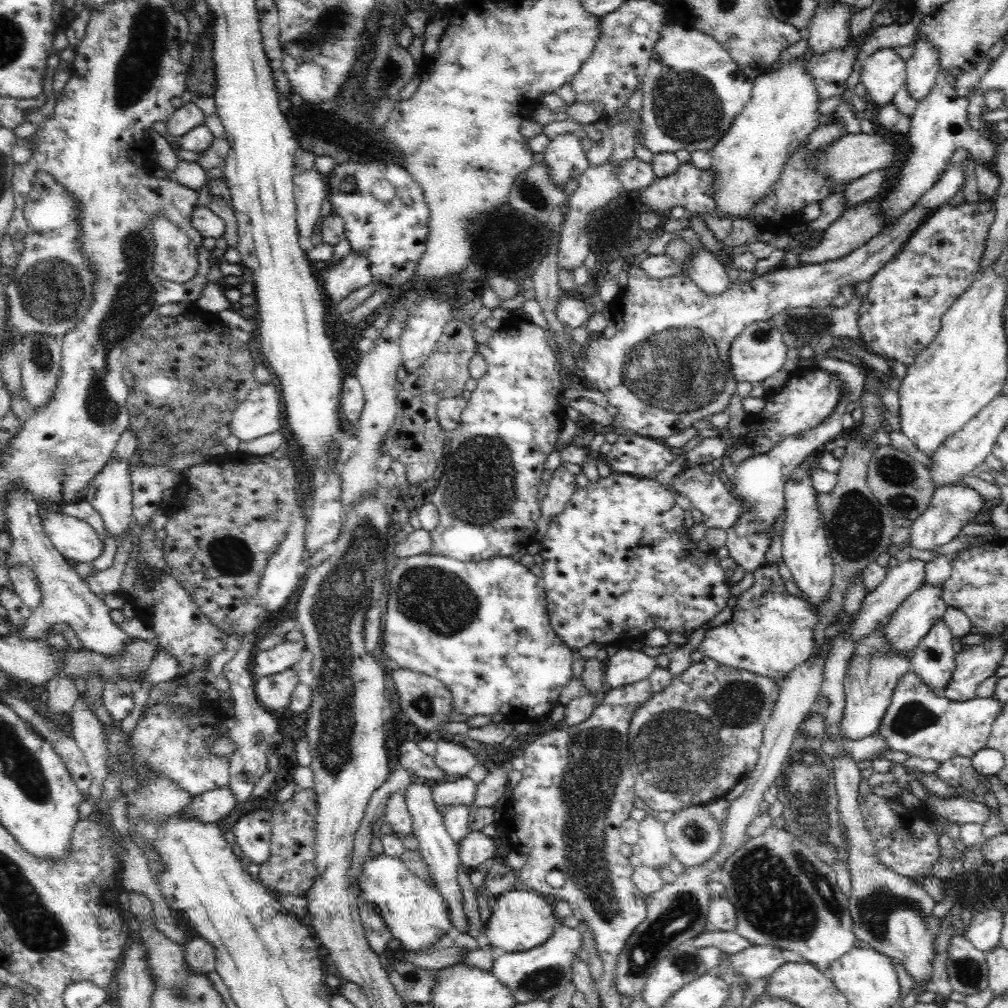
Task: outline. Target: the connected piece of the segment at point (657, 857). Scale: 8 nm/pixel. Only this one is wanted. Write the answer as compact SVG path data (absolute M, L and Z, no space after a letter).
M648 814L639 822L640 858L642 864L656 870L668 865L672 859L671 846L666 838L665 826L654 814Z

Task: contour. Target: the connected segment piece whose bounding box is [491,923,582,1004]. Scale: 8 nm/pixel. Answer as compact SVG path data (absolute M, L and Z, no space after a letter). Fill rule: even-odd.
M560 924L546 942L524 952L505 952L493 959L492 974L498 982L510 989L516 1004L524 1004L535 1000L548 1000L561 991L561 987L573 982L571 966L574 958L582 950L582 933L577 928Z

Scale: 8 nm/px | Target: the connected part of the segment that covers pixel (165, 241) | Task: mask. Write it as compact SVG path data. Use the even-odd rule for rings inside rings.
M164 215L152 217L147 224L147 229L155 244L152 271L156 277L174 283L184 283L196 276L200 268L199 254L196 245L182 229L179 229Z

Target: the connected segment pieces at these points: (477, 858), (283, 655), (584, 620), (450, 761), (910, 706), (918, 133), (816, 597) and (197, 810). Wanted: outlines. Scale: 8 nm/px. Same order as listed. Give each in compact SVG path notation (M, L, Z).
M472 830L459 842L460 863L466 867L468 872L479 868L482 862L494 856L496 846L493 839L493 837L484 835L482 831Z
M286 641L269 650L257 650L253 656L252 675L254 678L270 676L300 662L305 643Z
M611 472L606 478L599 477L597 480L589 481L586 488L577 488L570 500L564 506L564 512L558 516L552 516L546 536L540 541L540 556L543 558L541 564L544 581L544 591L546 591L546 608L548 609L548 622L552 625L552 630L556 632L570 649L579 650L588 644L598 644L609 646L610 644L620 644L627 640L643 637L646 632L654 628L662 628L666 634L678 632L678 634L693 633L700 626L704 626L708 620L712 620L718 612L722 612L726 607L726 601L730 598L730 575L729 570L718 565L719 558L716 551L710 550L704 554L697 550L694 544L686 535L684 527L684 510L676 504L674 497L656 479L647 479L644 476L630 476Z
M435 737L437 752L433 760L445 772L448 780L467 777L479 760L466 746L456 744L447 737Z
M910 670L898 680L892 702L876 731L884 737L889 750L908 753L909 758L928 758L939 764L958 757L972 759L978 750L987 748L992 724L1002 706L1004 703L994 697L976 697L966 702L948 700L932 692Z
M939 72L939 74L938 74L938 75L937 75L937 79L936 79L936 80L935 80L935 83L934 83L934 86L933 86L933 87L932 87L932 88L931 88L931 91L930 91L930 92L929 92L929 93L928 93L928 94L927 94L927 95L926 95L926 96L925 96L925 97L924 97L924 98L923 98L923 99L922 99L922 100L921 100L921 101L918 101L918 102L917 102L917 105L916 105L916 108L915 108L915 111L914 111L914 112L913 112L913 116L912 116L912 118L911 118L911 122L910 122L910 128L909 128L909 132L908 132L908 135L906 135L906 136L905 136L905 147L906 147L906 150L907 150L907 151L908 151L908 154L906 154L906 160L904 160L904 161L903 161L903 162L902 162L902 167L901 167L901 170L900 170L900 173L899 173L899 174L898 174L898 175L897 175L897 178L896 178L896 181L895 181L895 182L893 182L893 183L892 183L892 188L891 188L891 187L890 187L890 185L889 185L889 186L888 186L888 187L887 187L887 193L886 193L886 195L885 195L885 196L884 196L884 197L882 197L882 213L884 213L884 215L886 215L886 224L884 224L884 226L882 226L882 229L883 229L883 228L884 228L884 227L885 227L885 226L886 226L886 225L887 225L887 224L888 224L888 223L895 223L895 222L896 222L896 219L899 219L899 218L900 218L900 217L901 217L901 216L902 216L902 215L903 215L903 214L904 214L904 213L905 213L905 212L906 212L906 211L907 211L907 210L908 210L908 209L909 209L909 208L910 208L910 207L913 207L913 206L914 206L914 203L915 203L915 202L916 202L916 201L917 201L917 200L918 200L918 199L919 199L919 198L920 198L920 196L922 196L922 195L923 195L923 194L924 194L924 193L925 193L925 192L926 192L926 191L927 191L927 190L928 190L928 189L929 189L929 188L930 188L930 187L931 187L931 186L934 186L934 184L936 184L936 181L937 181L937 178L938 178L938 177L939 177L939 176L940 176L940 175L941 175L941 174L942 174L942 173L943 173L943 170L946 170L946 167L948 167L948 166L950 166L950 164L949 164L949 163L948 163L948 162L949 162L949 158L950 158L950 157L951 157L951 156L952 156L952 154L954 154L954 152L956 152L956 150L958 150L958 148L965 148L965 149L966 149L966 150L968 150L968 152L969 152L969 156L970 156L970 157L972 157L972 158L973 158L973 159L974 159L974 160L975 160L975 161L976 161L976 162L977 162L977 163L983 163L983 162L987 162L987 161L989 161L989 160L990 160L990 159L991 159L991 158L992 158L992 157L993 157L993 156L994 156L994 155L995 155L995 140L994 140L994 141L993 141L993 139L991 139L991 138L987 138L987 137L986 137L986 135L984 135L984 133L983 133L983 131L982 131L982 130L979 130L979 131L976 131L976 130L974 130L974 129L972 129L972 126L970 126L970 125L968 125L968 118L967 118L967 112L968 112L968 110L967 110L967 109L966 109L966 108L968 108L968 102L969 102L969 101L968 101L968 98L967 98L967 97L966 97L966 96L965 96L965 97L962 97L962 96L959 96L959 95L958 95L958 94L957 94L957 93L956 93L956 88L954 88L954 84L956 84L956 79L954 79L954 76L951 76L951 74L945 74L945 72Z
M800 464L793 469L790 480L786 483L785 513L782 523L782 559L792 573L792 581L805 594L804 600L812 607L816 607L819 619L819 606L823 603L825 596L831 587L833 575L833 560L831 551L827 544L824 525L822 525L822 513L818 509L818 492L812 485L812 477L808 469Z
M218 788L193 796L185 816L204 824L218 823L235 810L236 802L230 788Z

